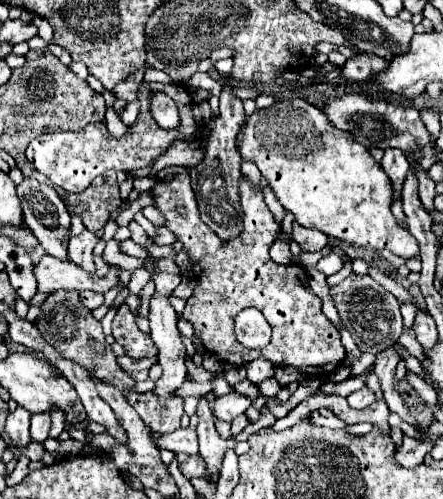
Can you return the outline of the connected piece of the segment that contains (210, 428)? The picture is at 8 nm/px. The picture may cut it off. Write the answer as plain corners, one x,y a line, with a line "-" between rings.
198,397
196,415
198,415
196,431
198,431
198,441
200,441
200,455
204,457
204,461
208,465
210,481
216,481
228,441
224,441
218,435
218,431
214,429
214,415
210,411
210,401
206,397

